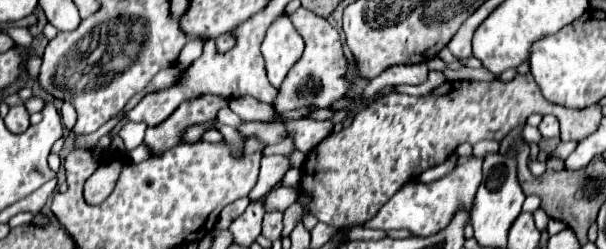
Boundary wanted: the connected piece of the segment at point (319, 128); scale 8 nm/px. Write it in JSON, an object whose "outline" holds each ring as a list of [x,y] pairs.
{"outline":[[[304,119],[304,121],[294,121],[286,125],[288,135],[292,137],[294,145],[302,153],[310,153],[322,139],[326,139],[334,131],[334,121],[314,121],[314,119]]]}

